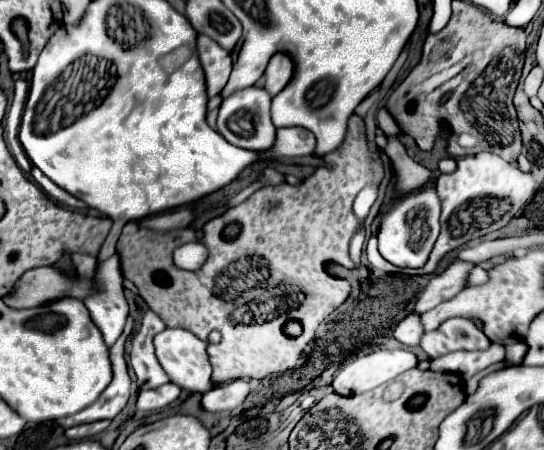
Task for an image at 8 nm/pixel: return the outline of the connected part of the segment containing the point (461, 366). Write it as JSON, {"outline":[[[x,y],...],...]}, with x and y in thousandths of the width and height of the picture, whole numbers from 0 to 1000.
{"outline":[[[906,762],[895,780],[833,780],[792,802],[792,824],[844,829],[847,838],[869,838],[888,820],[928,798],[928,771]]]}

